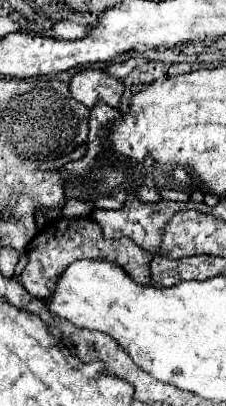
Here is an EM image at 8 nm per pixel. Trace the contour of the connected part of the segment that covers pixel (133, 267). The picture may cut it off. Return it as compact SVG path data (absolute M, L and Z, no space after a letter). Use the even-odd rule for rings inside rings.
M59 217L51 221L47 229L35 235L35 239L29 243L27 257L29 257L29 263L21 273L21 283L37 299L49 299L61 271L77 259L107 259L111 263L117 263L119 267L123 265L123 269L129 273L133 281L141 285L151 283L149 263L153 255L141 249L139 245L135 245L131 239L105 239L101 225L95 223L91 217L77 217L77 219Z

